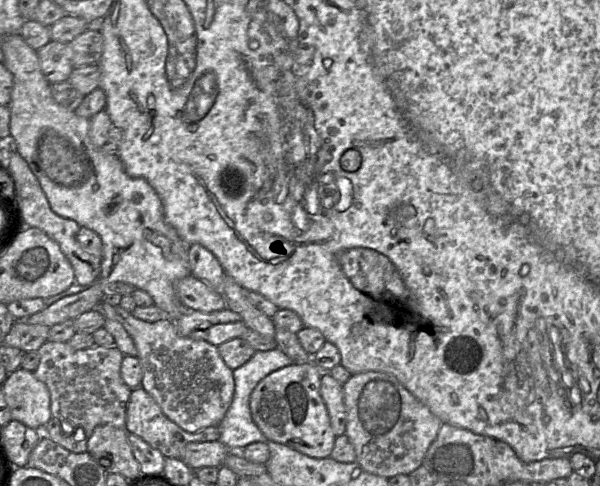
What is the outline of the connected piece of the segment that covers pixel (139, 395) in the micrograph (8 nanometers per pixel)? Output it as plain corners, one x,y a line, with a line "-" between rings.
142,387
132,389
126,410
125,430
143,439
153,448
159,450
165,458
181,459
185,447
190,442
217,441
220,438
219,425
210,426
191,433
180,428
161,410
154,398

